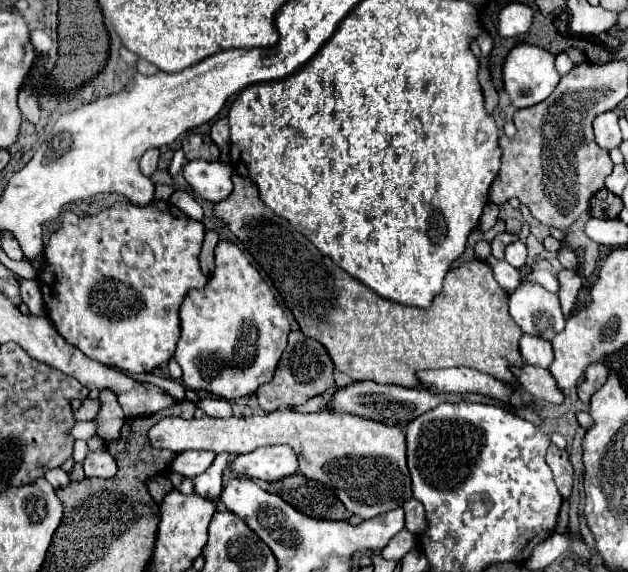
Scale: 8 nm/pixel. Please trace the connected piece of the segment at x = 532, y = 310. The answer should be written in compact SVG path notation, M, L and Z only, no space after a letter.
M522 281L510 295L510 315L528 335L540 335L548 341L564 329L564 315L558 295L546 291L540 283Z

